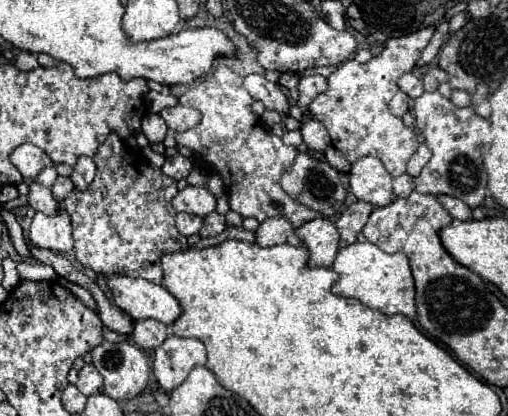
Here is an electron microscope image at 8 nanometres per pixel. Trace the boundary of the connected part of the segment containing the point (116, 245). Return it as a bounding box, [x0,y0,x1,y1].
[63,132,187,284]

